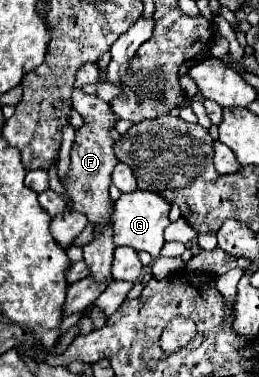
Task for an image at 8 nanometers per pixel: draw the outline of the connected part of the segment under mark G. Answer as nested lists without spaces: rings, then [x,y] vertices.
[[[140,189],[132,193],[122,193],[120,199],[114,203],[114,211],[112,211],[114,243],[128,245],[136,251],[146,251],[152,257],[158,257],[164,245],[164,229],[170,225],[168,213],[170,213],[170,205],[158,193],[140,191]]]

